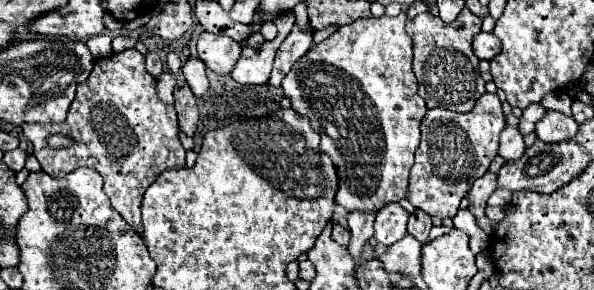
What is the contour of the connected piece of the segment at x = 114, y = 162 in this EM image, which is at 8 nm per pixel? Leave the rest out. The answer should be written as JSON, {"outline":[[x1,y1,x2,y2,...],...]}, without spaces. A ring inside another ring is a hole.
{"outline":[[137,50,115,52,95,62,87,82,79,84,77,96,63,124,23,124,25,138,33,144,43,172,61,178,75,168,95,168,103,176,103,190,111,206,141,232,143,192,169,168,185,166,185,148,179,142,179,126,173,106,165,106,155,92,155,78,145,70,145,56],[95,112,101,112,95,116],[65,132,75,138,75,146,55,152,47,146,47,136]]}

